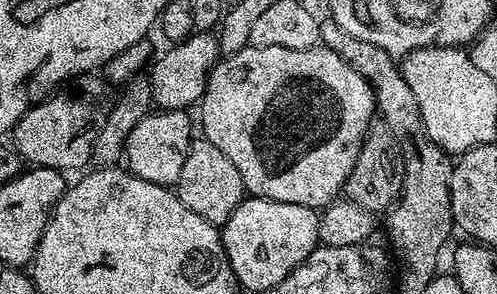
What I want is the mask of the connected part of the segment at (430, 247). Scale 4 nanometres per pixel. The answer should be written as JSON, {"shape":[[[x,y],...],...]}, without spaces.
{"shape":[[[331,18],[320,20],[320,44],[334,50],[338,58],[354,66],[354,70],[366,78],[376,94],[379,115],[384,115],[381,116],[383,123],[390,126],[400,143],[400,152],[404,155],[404,181],[399,200],[386,216],[388,240],[393,248],[391,251],[396,251],[408,268],[434,267],[448,235],[454,232],[450,202],[453,161],[449,153],[439,148],[426,134],[418,101],[414,99],[414,90],[410,90],[401,65],[390,54],[386,54],[386,50],[370,42],[362,42],[362,38],[354,38],[354,34],[340,31]]]}

